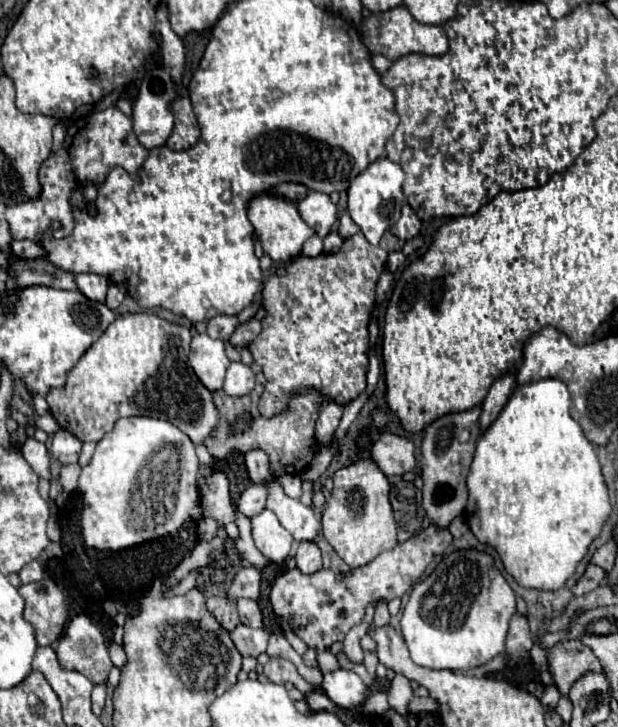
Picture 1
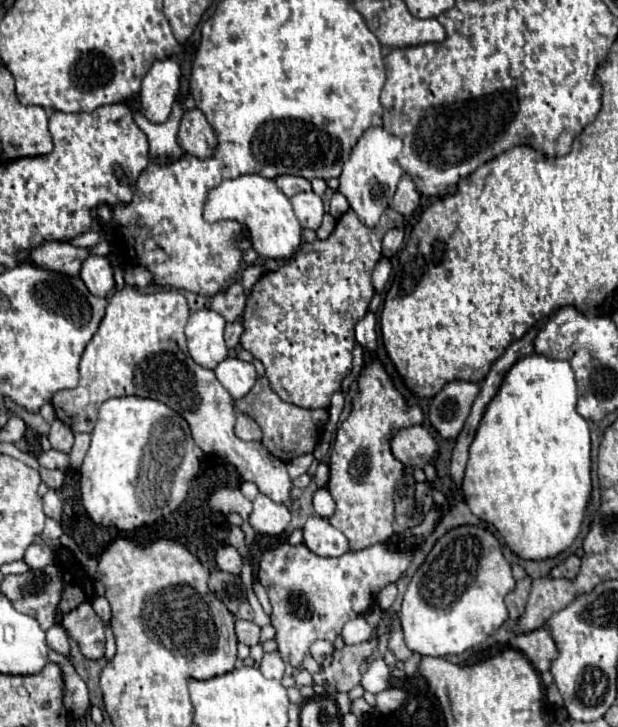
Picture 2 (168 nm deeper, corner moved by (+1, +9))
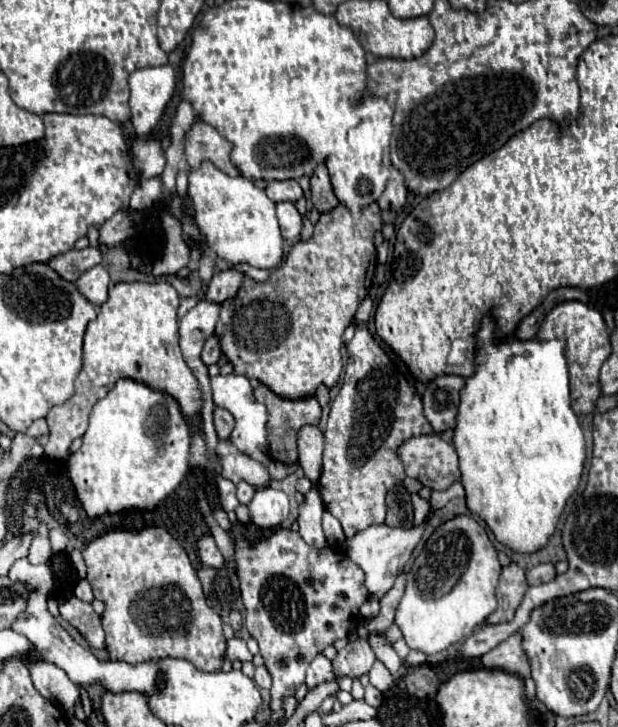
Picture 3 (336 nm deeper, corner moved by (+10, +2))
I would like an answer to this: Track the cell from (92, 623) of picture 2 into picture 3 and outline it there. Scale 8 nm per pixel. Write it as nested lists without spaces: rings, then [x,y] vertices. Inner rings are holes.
[[[71,596],[69,600],[59,604],[59,612],[75,630],[79,630],[79,634],[89,642],[91,648],[101,650],[105,646],[105,634],[101,628],[101,620],[93,612],[91,604],[81,602],[75,596]]]

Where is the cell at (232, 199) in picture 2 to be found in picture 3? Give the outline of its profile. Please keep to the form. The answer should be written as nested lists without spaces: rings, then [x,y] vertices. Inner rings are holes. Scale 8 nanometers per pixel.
[[[205,162],[199,170],[189,172],[189,194],[193,198],[195,206],[195,222],[201,230],[201,236],[205,238],[205,244],[211,252],[215,252],[219,258],[225,262],[239,266],[239,264],[249,264],[253,268],[277,268],[283,260],[283,236],[277,224],[277,214],[275,214],[275,202],[267,198],[263,188],[257,188],[251,180],[247,178],[231,178],[217,170],[213,164]]]

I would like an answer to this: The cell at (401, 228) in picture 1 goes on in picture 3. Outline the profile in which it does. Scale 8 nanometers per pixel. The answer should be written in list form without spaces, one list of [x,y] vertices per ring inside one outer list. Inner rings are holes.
[[[391,168],[391,178],[387,182],[385,192],[381,194],[381,198],[377,200],[377,204],[381,206],[381,210],[401,210],[407,202],[407,188],[403,182],[403,176],[397,168]]]

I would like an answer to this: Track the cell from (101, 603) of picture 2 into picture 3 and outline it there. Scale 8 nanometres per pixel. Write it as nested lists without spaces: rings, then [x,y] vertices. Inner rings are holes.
[[[81,580],[81,582],[75,586],[75,596],[77,596],[79,600],[85,600],[87,604],[93,602],[93,592],[91,592],[91,586],[89,586],[87,580]]]

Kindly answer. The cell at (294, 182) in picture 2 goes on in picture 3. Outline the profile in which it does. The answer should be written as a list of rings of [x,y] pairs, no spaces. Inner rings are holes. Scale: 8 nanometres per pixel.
[[[273,180],[273,182],[267,182],[265,192],[273,202],[297,202],[303,196],[303,190],[301,190],[297,180],[283,180],[283,182]]]

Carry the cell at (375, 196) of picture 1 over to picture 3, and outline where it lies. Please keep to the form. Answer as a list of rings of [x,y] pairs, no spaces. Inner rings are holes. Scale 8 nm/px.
[[[367,96],[361,104],[355,106],[355,114],[361,118],[361,124],[349,130],[347,142],[351,148],[351,156],[349,158],[329,156],[325,164],[329,168],[333,192],[339,198],[339,202],[345,204],[345,208],[349,208],[353,216],[361,216],[361,208],[373,204],[385,192],[385,184],[389,180],[389,168],[391,168],[389,140],[393,132],[391,124],[393,108],[387,100]]]

